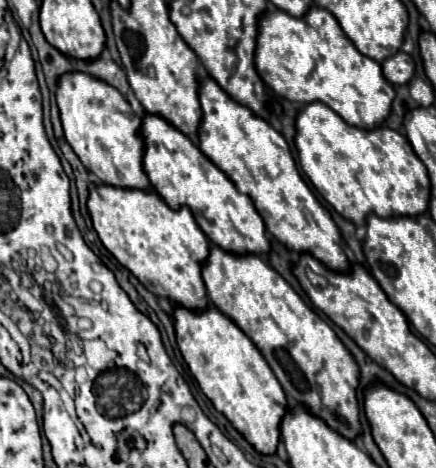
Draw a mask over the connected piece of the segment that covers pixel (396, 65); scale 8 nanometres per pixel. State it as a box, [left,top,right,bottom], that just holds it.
[382,51,414,85]

